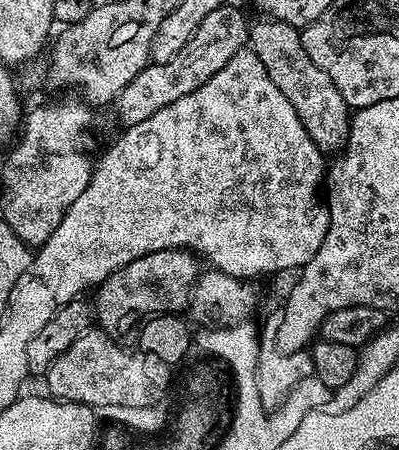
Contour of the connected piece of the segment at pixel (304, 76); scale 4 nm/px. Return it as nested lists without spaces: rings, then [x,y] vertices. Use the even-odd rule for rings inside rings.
[[[269,18],[256,21],[249,27],[248,47],[257,54],[272,84],[278,87],[302,123],[303,129],[310,136],[321,153],[335,153],[348,139],[348,121],[350,109],[338,93],[337,87],[330,81],[320,66],[311,61],[302,46],[299,29],[284,22]]]

